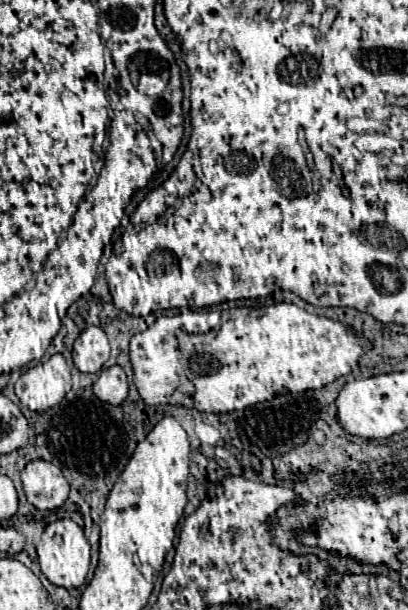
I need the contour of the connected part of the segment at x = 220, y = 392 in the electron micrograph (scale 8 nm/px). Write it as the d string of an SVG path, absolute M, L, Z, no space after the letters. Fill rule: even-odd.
M275 303L275 305L267 305L261 309L247 309L247 307L235 307L235 309L227 309L227 311L187 311L187 313L179 313L179 315L163 315L159 317L153 325L149 325L145 331L135 333L131 337L131 345L129 345L129 357L131 357L131 365L133 365L133 383L141 395L141 399L147 405L161 405L167 403L171 399L171 395L177 391L177 387L181 385L183 379L187 379L189 383L193 383L193 403L199 411L205 413L227 413L227 411L235 411L235 409L245 409L249 405L261 403L269 397L273 397L273 393L281 393L281 391L291 391L291 393L301 393L307 389L321 389L327 383L335 381L341 375L347 375L351 369L357 367L357 359L363 353L363 341L361 337L357 337L355 333L351 333L349 329L345 329L339 321L331 321L327 317L317 317L307 313L305 309L293 305L293 303Z

